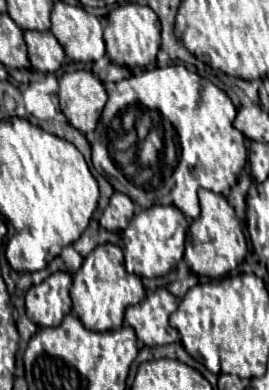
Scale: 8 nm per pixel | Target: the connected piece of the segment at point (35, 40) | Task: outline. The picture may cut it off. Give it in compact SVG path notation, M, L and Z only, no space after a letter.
M25 32L25 44L31 68L37 72L57 72L63 64L65 52L51 32Z

